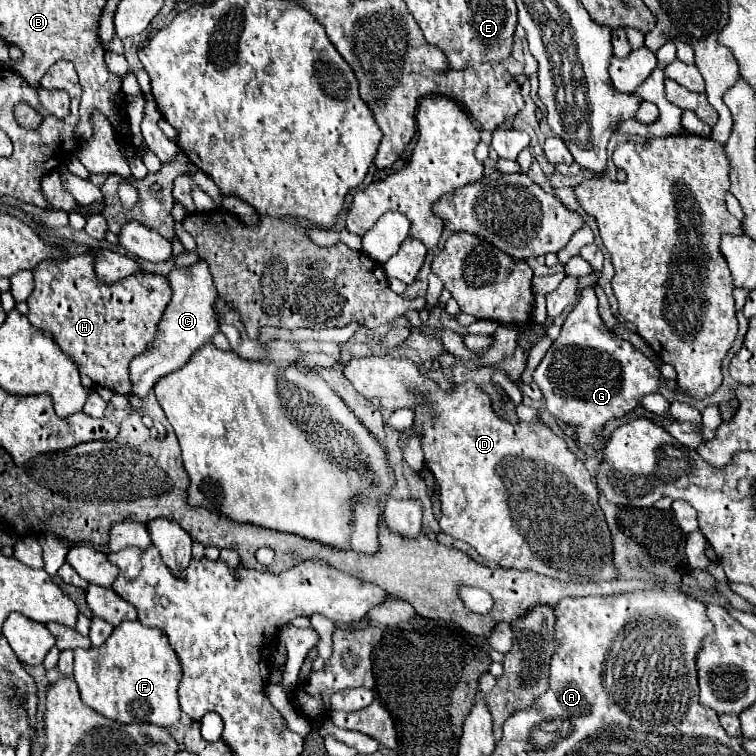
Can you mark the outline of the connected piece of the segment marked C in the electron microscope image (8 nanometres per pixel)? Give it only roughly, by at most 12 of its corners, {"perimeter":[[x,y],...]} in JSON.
{"perimeter":[[203,260],[169,274],[173,298],[129,366],[145,398],[219,332]]}

